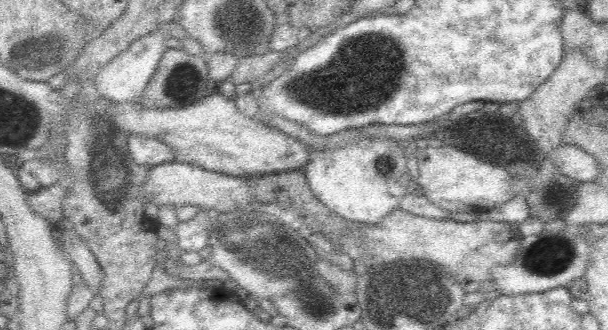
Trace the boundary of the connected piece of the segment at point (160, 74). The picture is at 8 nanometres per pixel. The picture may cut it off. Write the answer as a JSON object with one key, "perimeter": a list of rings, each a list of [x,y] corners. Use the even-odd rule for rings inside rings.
{"perimeter":[[[185,45],[177,48],[167,48],[163,51],[157,64],[155,73],[151,75],[149,83],[145,85],[141,93],[140,103],[143,107],[181,107],[189,103],[199,101],[207,95],[208,81],[207,56],[189,55]]]}

